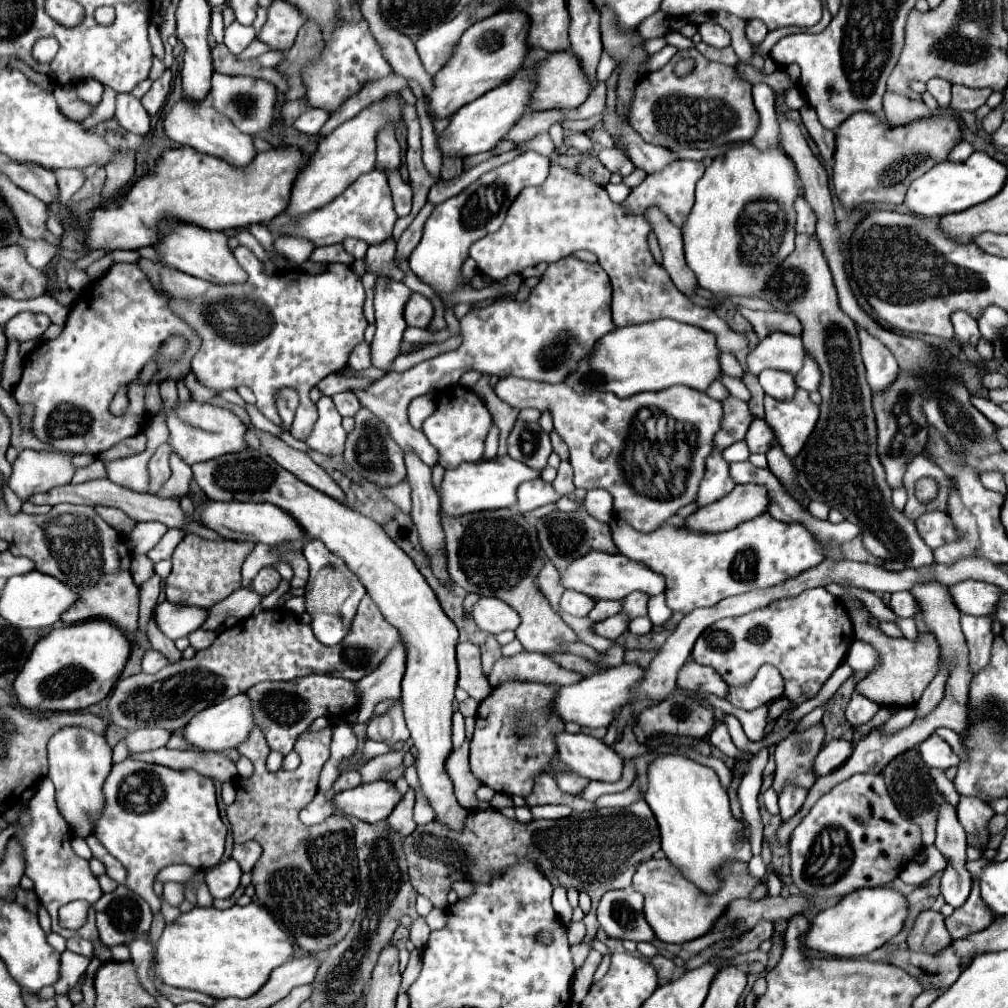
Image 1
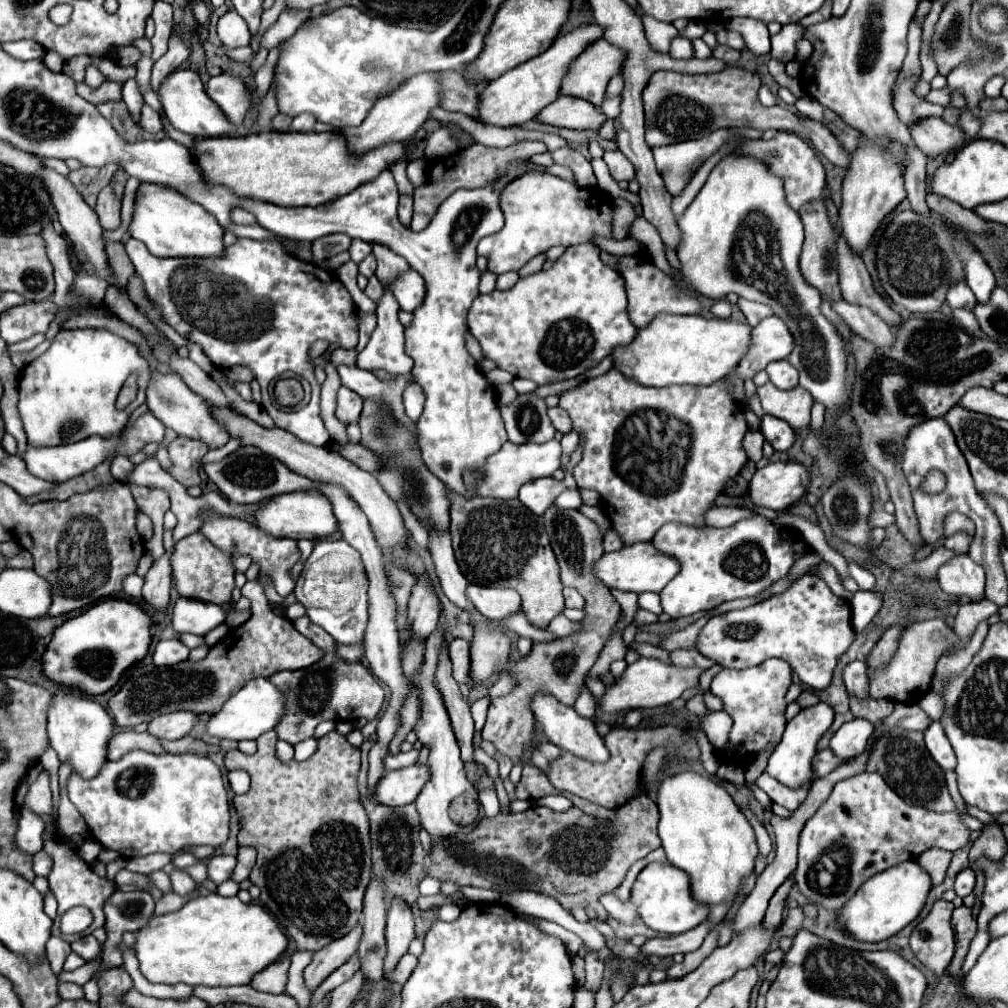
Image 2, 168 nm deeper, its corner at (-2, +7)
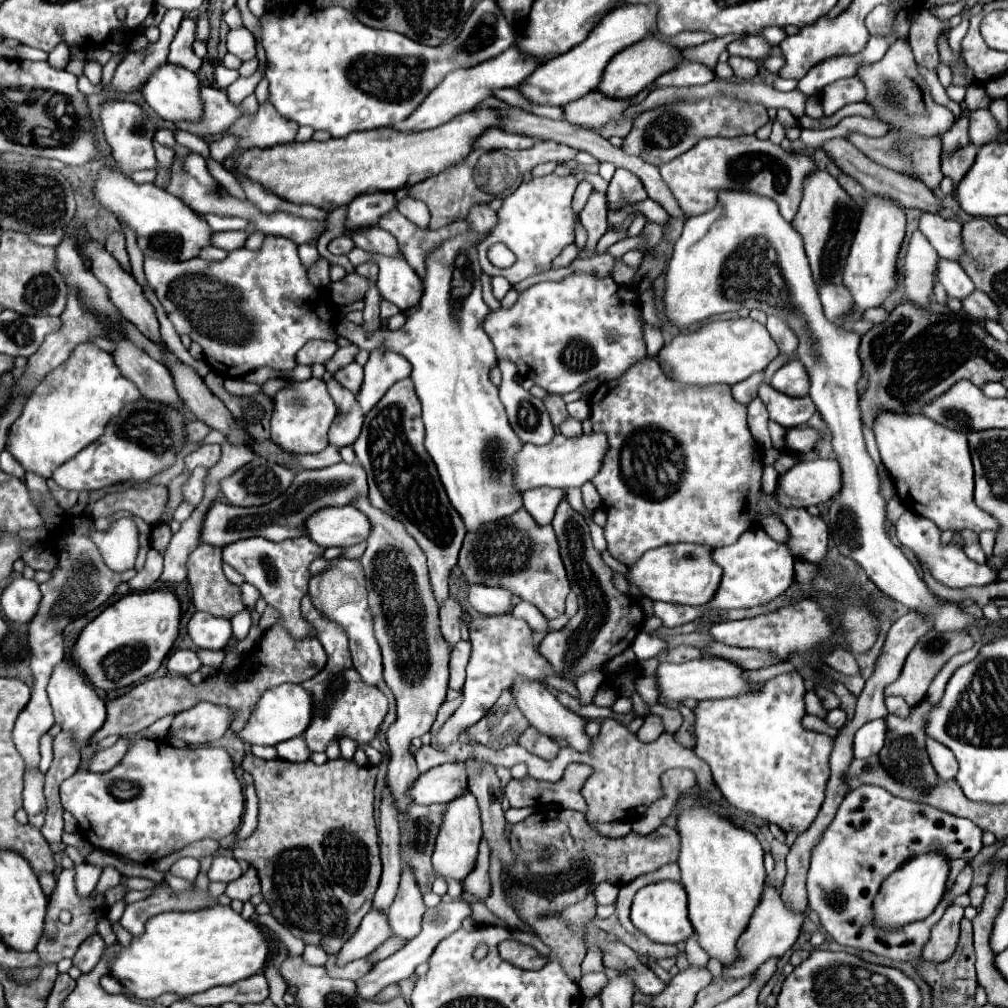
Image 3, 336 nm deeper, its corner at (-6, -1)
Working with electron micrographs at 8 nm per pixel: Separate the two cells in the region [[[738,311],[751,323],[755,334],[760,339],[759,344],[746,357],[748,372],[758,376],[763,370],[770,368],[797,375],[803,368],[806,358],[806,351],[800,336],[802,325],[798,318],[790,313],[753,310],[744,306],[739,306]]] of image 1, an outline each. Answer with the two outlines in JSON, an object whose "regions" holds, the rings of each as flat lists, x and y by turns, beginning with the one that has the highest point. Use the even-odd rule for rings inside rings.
{"regions":[[[739,306,738,311,751,323,759,339,773,332,787,333,792,336,800,336,802,332,801,322,790,313,753,310,744,306]],[[773,332,759,340,759,344,748,354,748,372,760,375,765,369,778,369,797,375,806,358,801,336]]]}

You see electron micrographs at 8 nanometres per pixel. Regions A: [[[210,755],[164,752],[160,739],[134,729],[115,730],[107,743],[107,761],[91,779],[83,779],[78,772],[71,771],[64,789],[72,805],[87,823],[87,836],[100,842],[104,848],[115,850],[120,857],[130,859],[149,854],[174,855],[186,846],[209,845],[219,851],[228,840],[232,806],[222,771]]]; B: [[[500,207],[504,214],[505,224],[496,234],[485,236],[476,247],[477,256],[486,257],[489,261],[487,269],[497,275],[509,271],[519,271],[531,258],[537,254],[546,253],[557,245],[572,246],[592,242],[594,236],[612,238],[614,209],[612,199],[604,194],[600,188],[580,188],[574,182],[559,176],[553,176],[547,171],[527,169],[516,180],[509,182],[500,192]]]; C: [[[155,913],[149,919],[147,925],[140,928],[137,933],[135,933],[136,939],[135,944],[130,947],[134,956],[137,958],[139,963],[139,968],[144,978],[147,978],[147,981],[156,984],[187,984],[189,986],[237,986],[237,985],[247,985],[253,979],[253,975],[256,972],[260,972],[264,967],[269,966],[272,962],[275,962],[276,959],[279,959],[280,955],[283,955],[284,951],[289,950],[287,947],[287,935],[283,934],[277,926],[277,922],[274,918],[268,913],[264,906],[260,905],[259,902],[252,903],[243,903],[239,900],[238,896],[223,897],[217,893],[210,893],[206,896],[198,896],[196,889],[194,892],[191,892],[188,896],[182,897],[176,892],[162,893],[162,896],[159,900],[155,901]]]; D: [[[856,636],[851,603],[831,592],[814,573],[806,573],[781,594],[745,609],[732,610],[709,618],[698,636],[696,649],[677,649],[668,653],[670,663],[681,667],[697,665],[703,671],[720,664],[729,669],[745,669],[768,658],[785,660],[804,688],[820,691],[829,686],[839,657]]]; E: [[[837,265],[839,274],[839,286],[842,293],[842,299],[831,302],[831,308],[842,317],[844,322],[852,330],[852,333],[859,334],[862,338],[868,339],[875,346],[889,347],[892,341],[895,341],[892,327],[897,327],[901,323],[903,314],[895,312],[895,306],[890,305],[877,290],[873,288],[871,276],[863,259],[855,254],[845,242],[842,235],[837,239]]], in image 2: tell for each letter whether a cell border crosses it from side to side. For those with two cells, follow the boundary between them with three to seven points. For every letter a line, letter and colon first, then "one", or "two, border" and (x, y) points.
A: two, border (164, 753), (152, 753), (144, 749), (131, 749), (121, 757), (107, 761)
B: one
C: two, border (198, 896), (189, 899), (174, 911), (154, 915)
D: two, border (695, 649), (698, 649), (715, 663)
E: two, border (842, 299), (866, 305), (891, 327)

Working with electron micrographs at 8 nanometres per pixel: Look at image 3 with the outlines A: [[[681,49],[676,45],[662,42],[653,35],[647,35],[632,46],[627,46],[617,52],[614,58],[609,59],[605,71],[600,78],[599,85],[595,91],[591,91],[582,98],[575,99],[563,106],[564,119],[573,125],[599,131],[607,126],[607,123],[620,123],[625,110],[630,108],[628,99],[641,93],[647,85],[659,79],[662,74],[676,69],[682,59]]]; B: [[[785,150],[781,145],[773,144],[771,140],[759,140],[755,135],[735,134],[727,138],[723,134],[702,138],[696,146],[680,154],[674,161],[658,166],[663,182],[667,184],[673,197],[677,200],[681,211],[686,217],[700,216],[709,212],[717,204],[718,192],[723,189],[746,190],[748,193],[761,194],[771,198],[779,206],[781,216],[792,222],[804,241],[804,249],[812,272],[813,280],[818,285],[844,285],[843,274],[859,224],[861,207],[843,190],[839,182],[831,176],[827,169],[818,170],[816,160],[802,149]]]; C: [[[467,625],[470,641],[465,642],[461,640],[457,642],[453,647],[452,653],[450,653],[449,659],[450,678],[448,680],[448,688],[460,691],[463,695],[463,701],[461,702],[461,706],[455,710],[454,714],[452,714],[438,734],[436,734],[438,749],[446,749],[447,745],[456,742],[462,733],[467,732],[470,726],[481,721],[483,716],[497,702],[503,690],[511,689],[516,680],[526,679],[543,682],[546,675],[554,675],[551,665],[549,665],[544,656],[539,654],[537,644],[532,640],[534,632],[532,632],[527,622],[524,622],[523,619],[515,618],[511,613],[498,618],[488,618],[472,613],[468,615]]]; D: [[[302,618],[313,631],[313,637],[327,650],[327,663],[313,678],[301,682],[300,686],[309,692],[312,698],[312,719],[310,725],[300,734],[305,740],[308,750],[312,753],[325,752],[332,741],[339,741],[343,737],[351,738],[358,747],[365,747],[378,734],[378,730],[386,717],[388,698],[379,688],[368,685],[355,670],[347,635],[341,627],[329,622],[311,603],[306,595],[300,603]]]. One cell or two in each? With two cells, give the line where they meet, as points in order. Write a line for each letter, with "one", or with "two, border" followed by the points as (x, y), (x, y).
A: two, border (595, 91), (599, 90), (608, 97), (627, 99)
B: two, border (817, 170), (810, 172), (803, 182), (802, 198), (792, 221)
C: two, border (470, 641), (471, 650), (465, 667), (465, 678), (461, 691)
D: one

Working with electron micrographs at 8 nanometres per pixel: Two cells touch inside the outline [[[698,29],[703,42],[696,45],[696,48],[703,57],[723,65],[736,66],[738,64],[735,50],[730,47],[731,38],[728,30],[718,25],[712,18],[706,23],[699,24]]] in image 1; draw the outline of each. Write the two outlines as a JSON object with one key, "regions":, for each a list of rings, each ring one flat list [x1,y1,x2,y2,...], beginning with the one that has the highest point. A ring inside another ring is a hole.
{"regions":[[[712,18,706,23,698,25,699,34,707,45,715,48,728,47,731,44,731,38,728,30,718,25]],[[701,42,699,45,696,45,696,48,709,61,716,61,729,66,736,66,738,64,737,55,733,47,715,48,712,45]]]}

